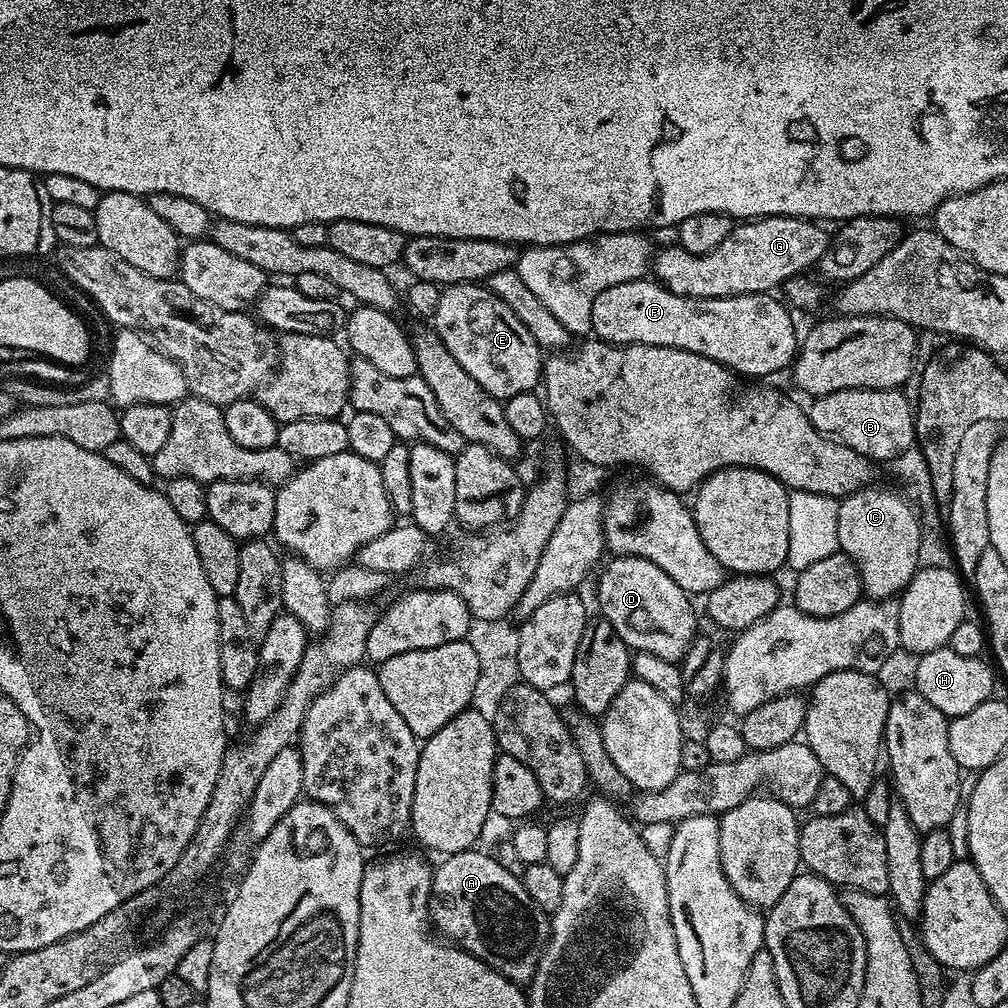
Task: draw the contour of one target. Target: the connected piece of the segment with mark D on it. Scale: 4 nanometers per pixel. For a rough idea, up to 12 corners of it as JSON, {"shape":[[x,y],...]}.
{"shape":[[616,556],[599,615],[633,653],[677,662],[696,612],[666,570]]}

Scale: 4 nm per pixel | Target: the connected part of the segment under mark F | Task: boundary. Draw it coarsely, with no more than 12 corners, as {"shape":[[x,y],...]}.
{"shape":[[655,279],[598,294],[607,344],[681,348],[741,377],[798,351],[793,313],[755,292],[698,300]]}

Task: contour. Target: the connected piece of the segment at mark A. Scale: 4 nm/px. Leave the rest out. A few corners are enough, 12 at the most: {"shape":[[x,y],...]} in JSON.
{"shape":[[445,855],[430,920],[527,986],[548,942],[520,876],[495,855]]}

